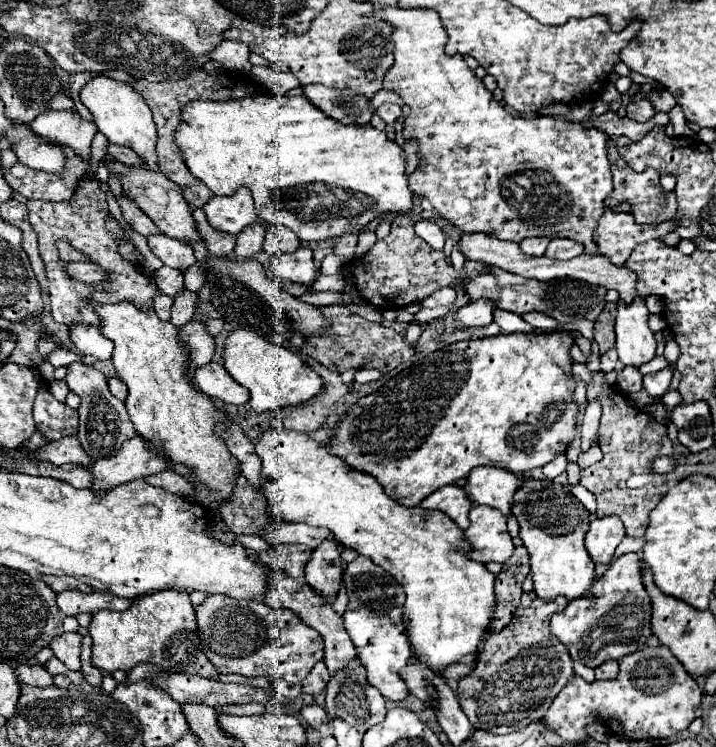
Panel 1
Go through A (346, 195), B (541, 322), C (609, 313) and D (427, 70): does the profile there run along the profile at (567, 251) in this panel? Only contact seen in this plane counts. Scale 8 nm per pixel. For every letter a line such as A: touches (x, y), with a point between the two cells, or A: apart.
A: apart
B: apart
C: apart
D: touches (572, 240)

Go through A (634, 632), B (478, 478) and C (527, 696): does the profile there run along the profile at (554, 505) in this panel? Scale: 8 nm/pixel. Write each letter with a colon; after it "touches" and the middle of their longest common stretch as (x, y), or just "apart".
A: touches (583, 594)
B: touches (515, 494)
C: touches (549, 600)

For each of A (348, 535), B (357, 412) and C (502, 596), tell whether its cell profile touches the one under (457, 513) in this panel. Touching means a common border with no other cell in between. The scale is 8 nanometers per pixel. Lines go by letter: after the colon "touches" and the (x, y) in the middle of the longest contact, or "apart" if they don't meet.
A: touches (444, 514)
B: touches (434, 491)
C: apart

